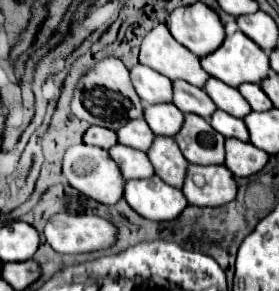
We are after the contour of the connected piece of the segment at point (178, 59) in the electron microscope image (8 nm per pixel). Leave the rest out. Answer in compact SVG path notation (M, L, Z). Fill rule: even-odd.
M158 24L146 34L140 48L140 64L154 68L170 80L186 80L204 88L210 74L200 66L200 58L178 44L164 24Z

